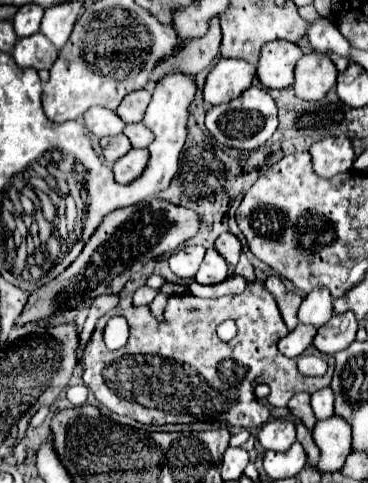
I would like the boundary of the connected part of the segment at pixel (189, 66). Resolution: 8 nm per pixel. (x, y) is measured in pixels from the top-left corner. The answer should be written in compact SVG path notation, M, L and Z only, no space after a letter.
M216 18L216 20L212 20L206 36L202 36L200 40L192 40L192 44L188 44L188 48L184 48L184 52L180 52L180 56L176 56L176 52L174 52L172 56L168 56L168 60L164 64L160 64L160 68L156 68L156 76L152 76L152 84L164 72L168 72L168 68L176 68L176 64L180 64L180 68L184 68L184 72L192 72L192 76L196 76L198 72L208 68L212 64L212 60L218 56L220 40L222 40L222 32L220 32L220 22Z

